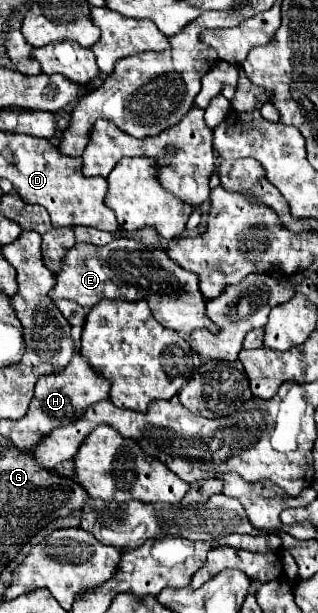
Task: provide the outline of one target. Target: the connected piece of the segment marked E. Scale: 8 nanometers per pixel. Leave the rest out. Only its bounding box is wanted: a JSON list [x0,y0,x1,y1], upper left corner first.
[51,243,219,337]

